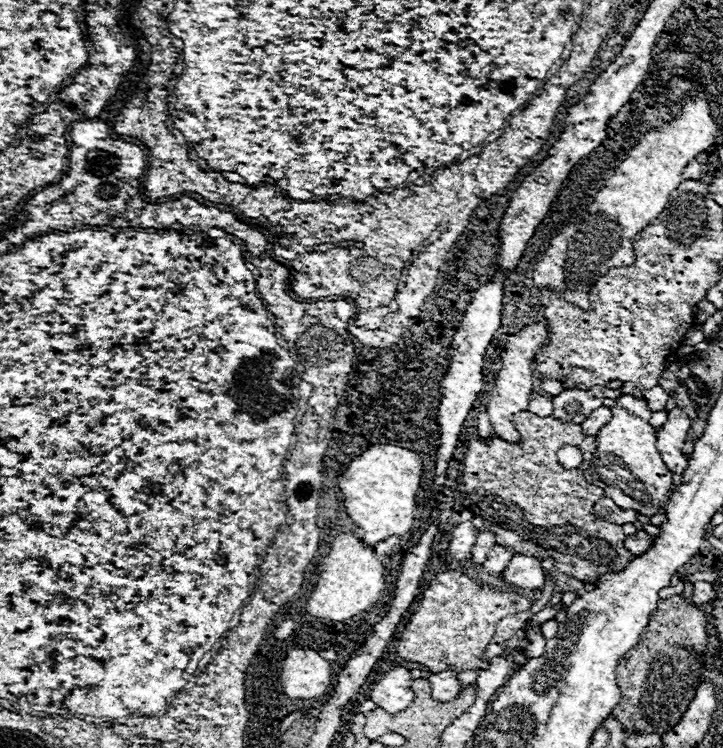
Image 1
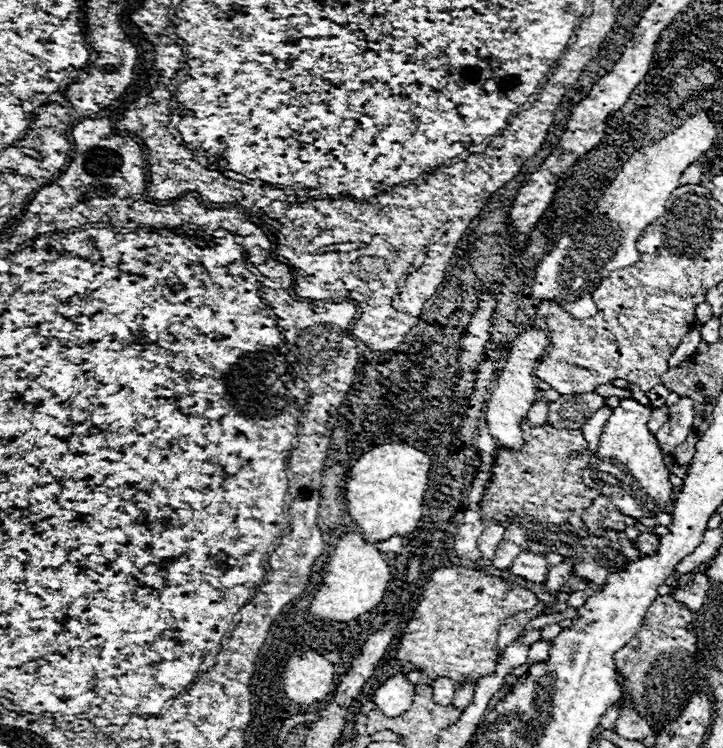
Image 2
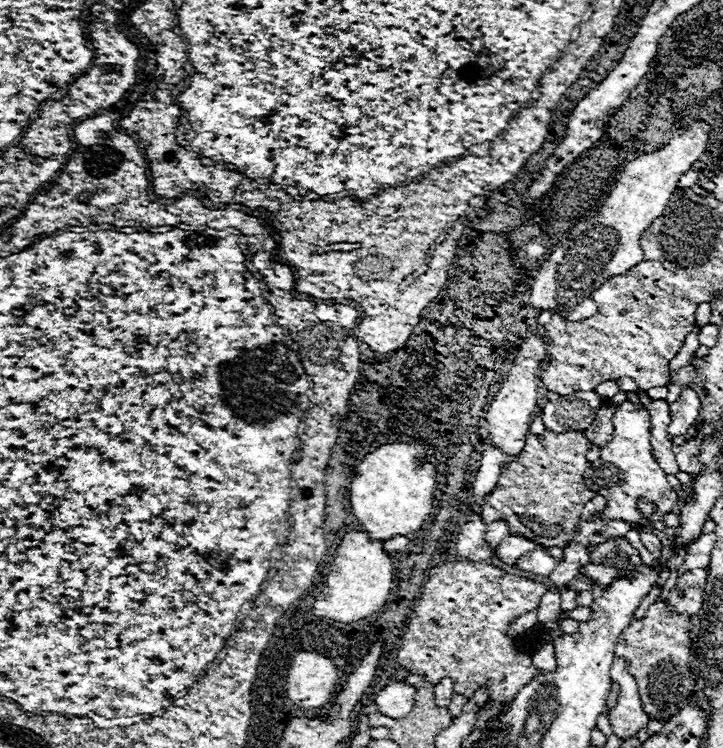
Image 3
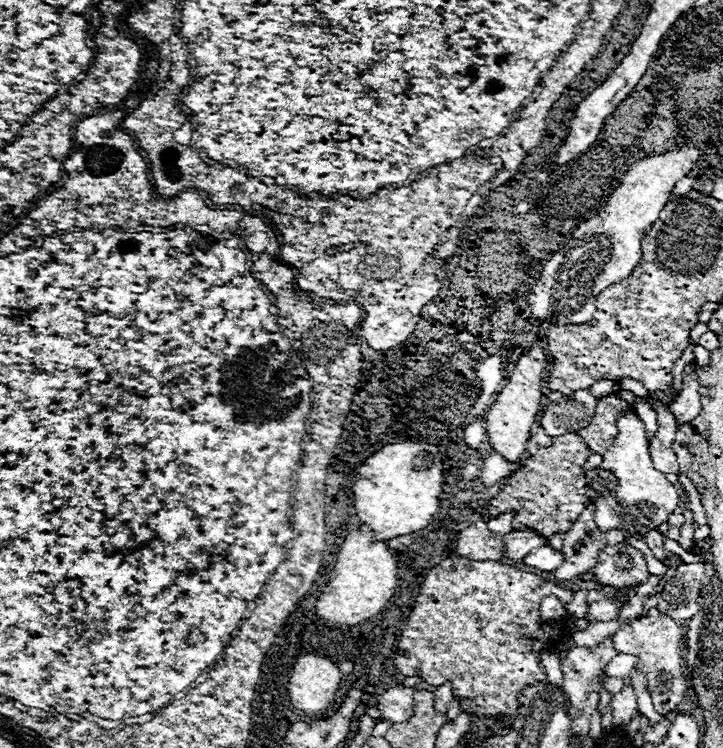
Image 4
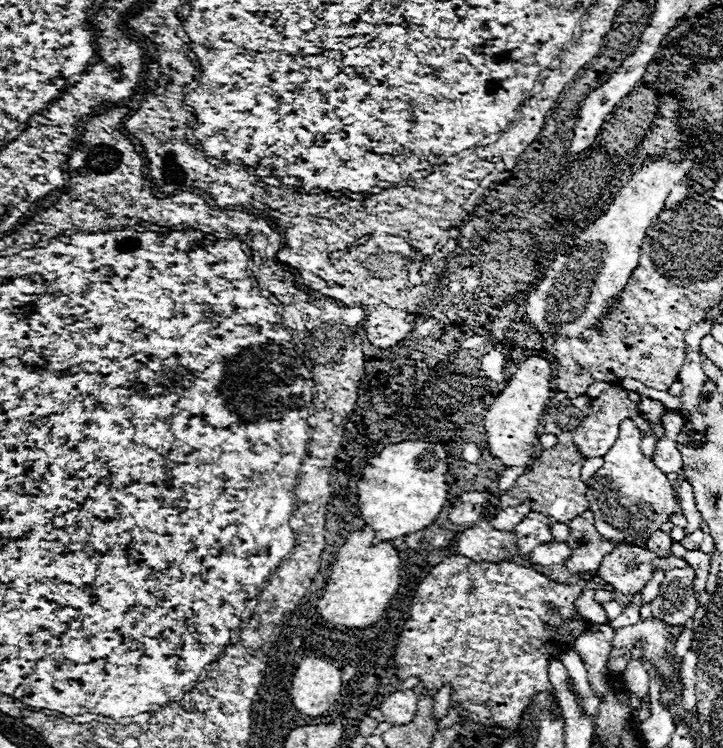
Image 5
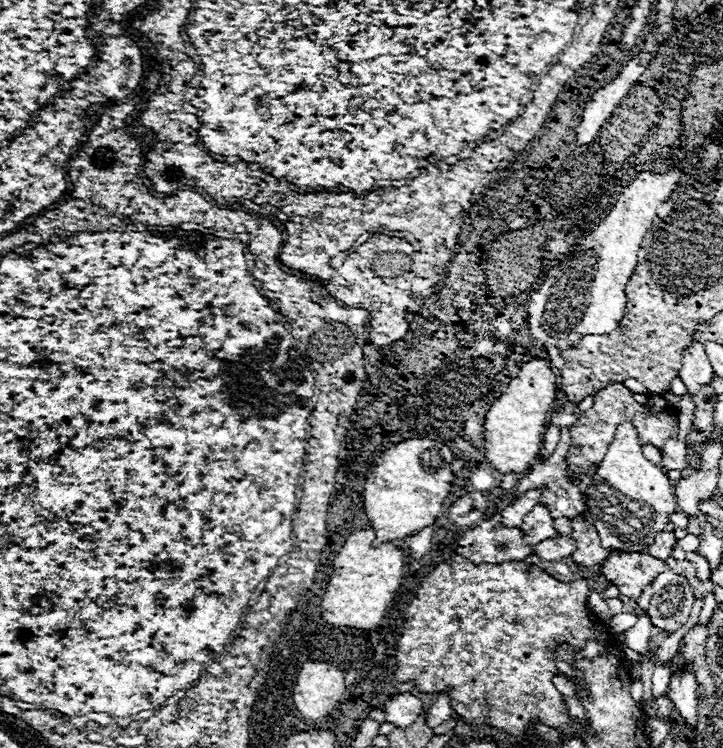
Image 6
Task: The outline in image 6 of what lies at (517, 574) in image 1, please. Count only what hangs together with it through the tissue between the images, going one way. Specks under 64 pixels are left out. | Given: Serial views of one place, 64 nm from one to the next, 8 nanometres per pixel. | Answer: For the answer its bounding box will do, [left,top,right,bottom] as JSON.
[534,536,576,562]

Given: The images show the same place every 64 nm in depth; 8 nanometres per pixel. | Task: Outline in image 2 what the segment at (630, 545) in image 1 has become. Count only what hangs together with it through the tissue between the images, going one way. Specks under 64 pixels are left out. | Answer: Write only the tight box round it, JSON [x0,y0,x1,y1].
[632,532,658,554]

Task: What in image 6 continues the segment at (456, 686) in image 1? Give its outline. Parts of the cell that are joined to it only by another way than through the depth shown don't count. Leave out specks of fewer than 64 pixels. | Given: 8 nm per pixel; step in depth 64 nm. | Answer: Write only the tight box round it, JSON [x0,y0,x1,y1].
[426,692,452,726]

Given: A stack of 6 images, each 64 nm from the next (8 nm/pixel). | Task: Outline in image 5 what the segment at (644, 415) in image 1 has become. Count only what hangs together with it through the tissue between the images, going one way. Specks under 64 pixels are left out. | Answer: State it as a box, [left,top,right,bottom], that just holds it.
[586,420,678,546]

